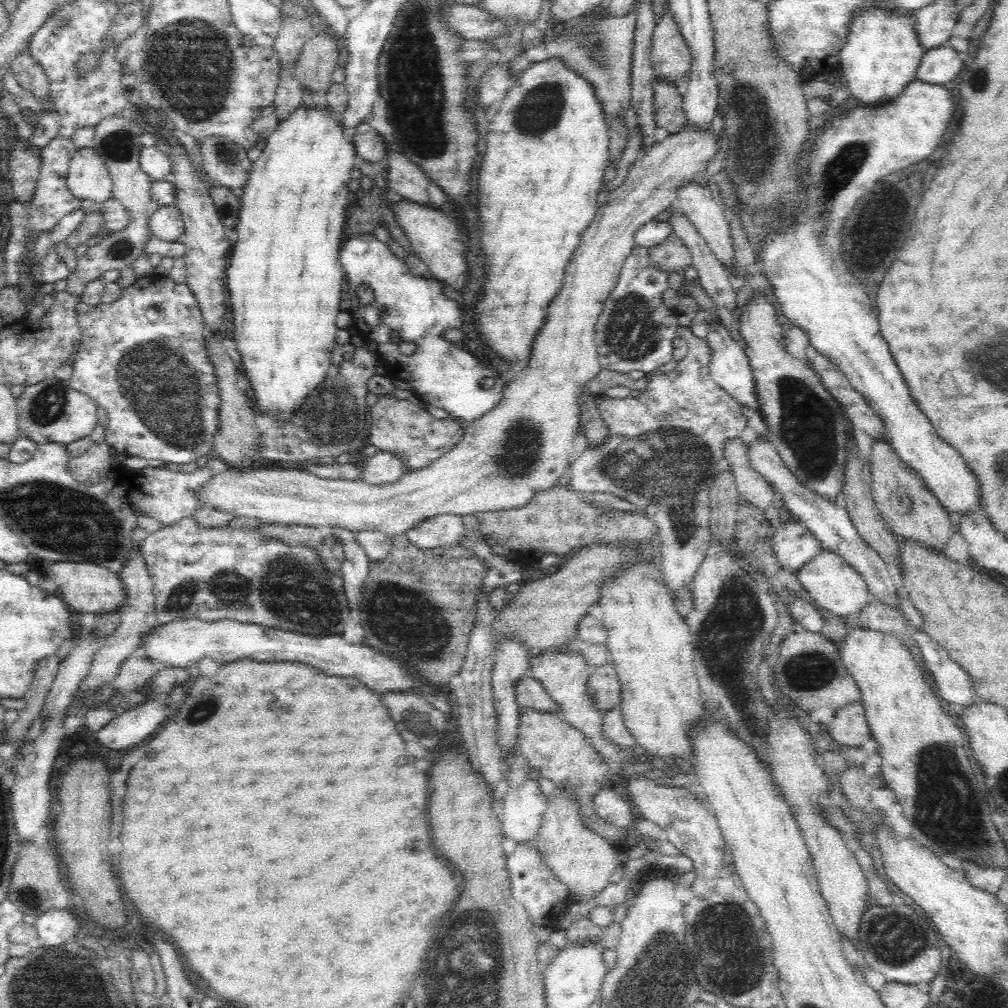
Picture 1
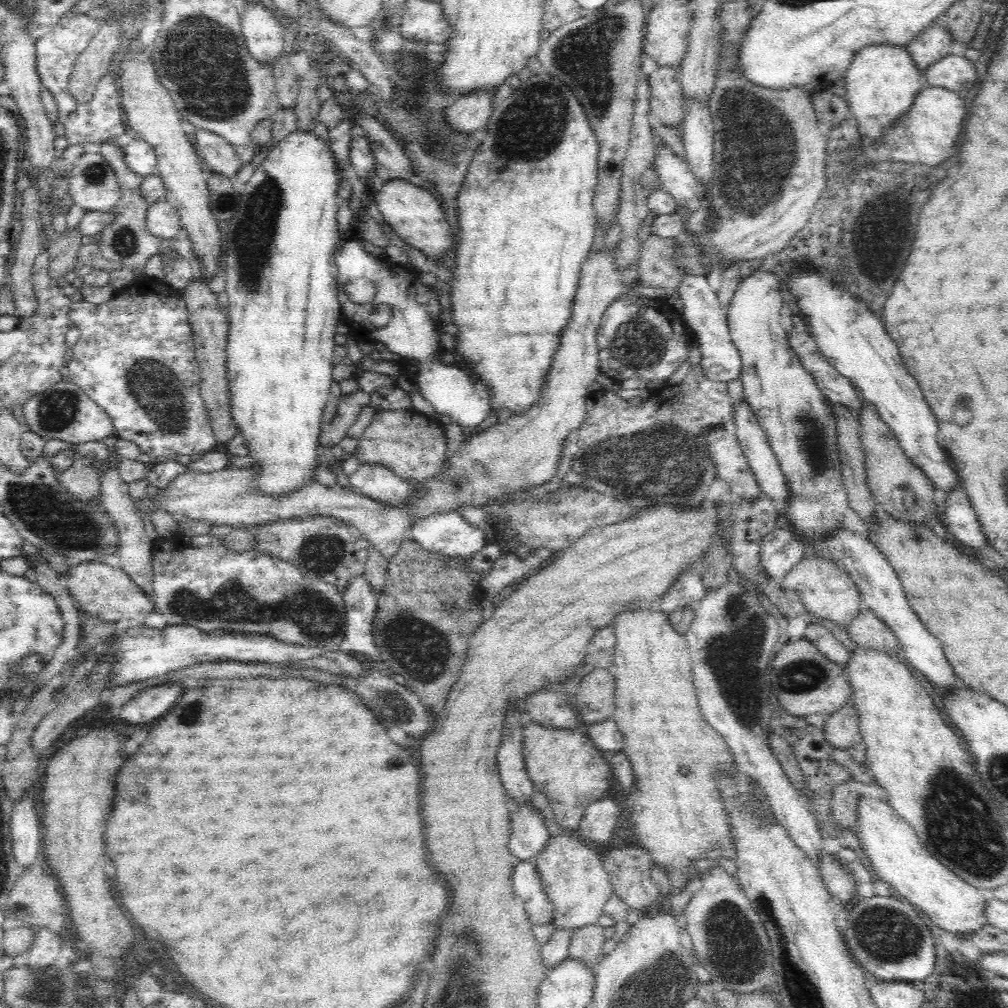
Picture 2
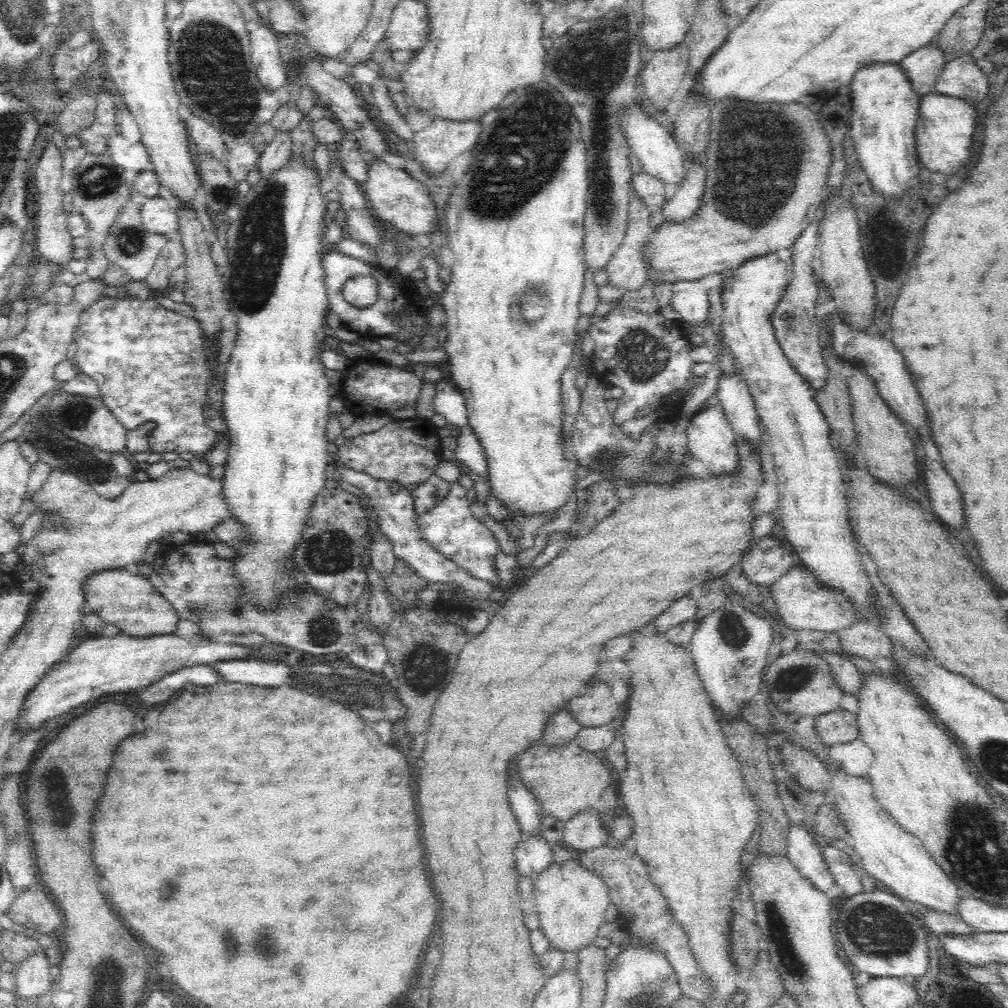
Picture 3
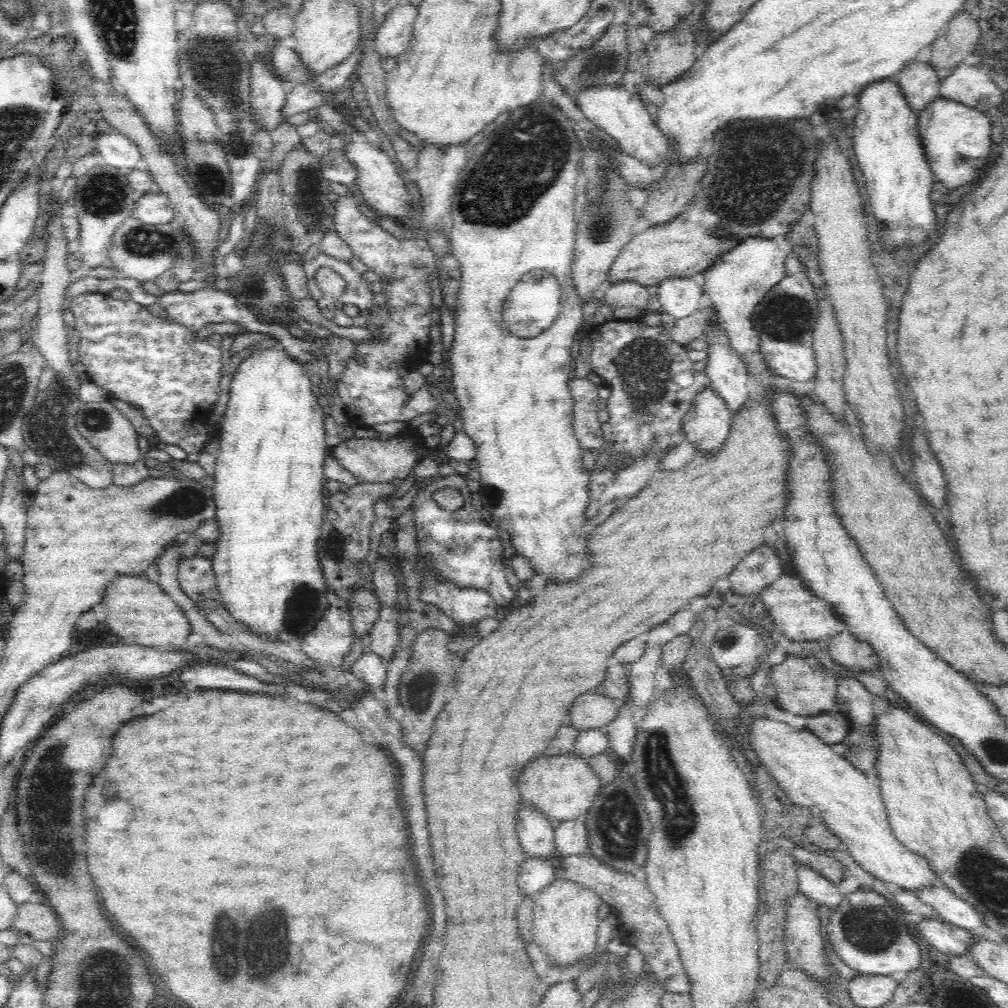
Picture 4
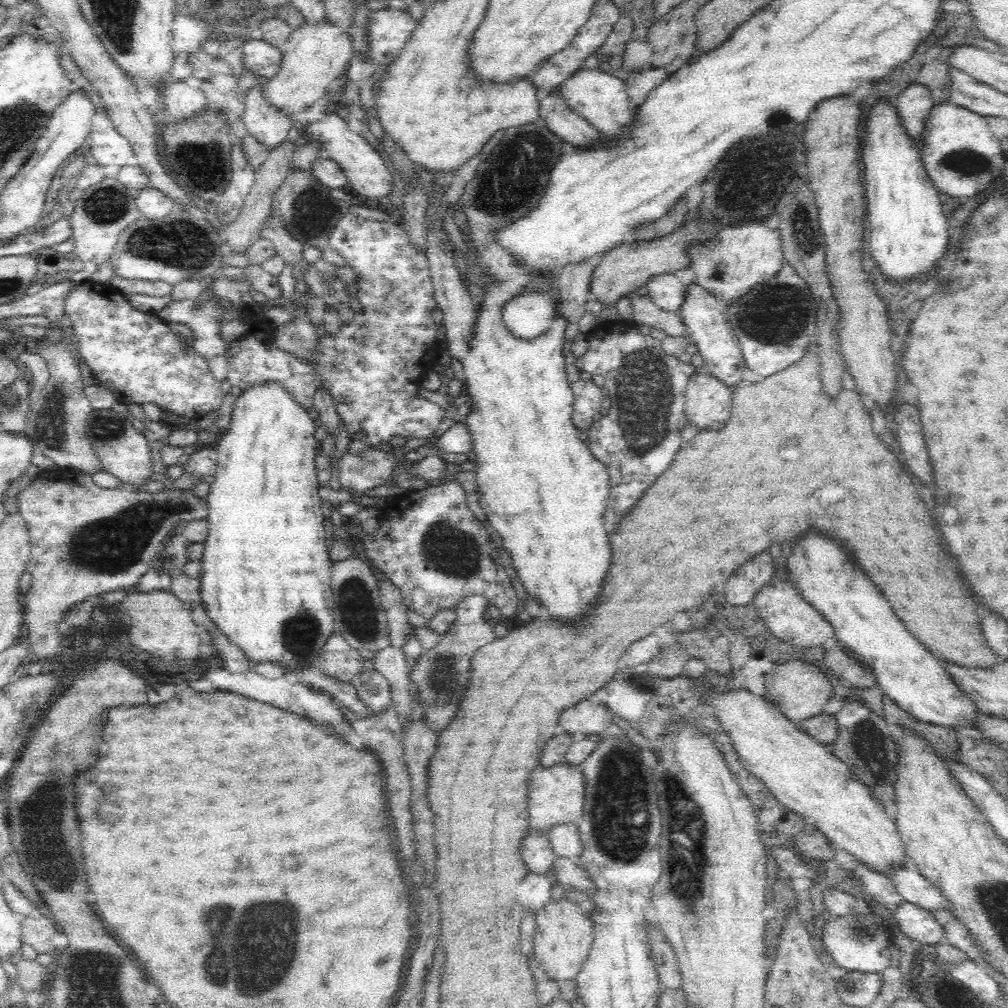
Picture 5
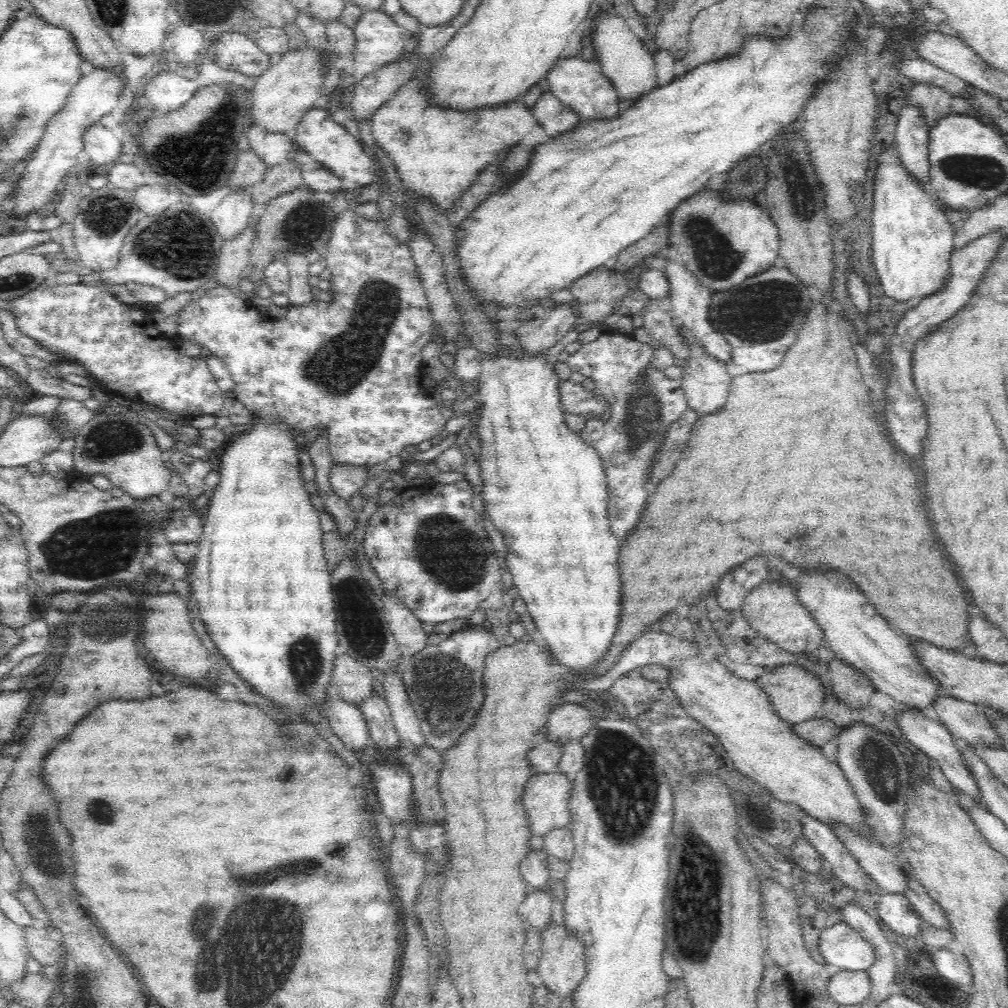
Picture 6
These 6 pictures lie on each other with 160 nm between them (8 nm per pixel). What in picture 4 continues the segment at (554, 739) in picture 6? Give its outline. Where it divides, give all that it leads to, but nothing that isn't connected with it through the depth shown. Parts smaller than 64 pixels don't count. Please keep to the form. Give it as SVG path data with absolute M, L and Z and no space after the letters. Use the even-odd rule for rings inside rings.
M594 692L586 693L572 703L567 723L580 732L604 729L616 718L618 711L612 699Z

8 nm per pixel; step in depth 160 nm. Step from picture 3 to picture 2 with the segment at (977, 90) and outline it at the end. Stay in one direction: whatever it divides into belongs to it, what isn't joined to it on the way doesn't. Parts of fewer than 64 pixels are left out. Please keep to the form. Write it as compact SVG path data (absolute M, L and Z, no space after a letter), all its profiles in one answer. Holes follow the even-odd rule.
M946 55L935 62L926 71L930 87L945 88L947 91L958 92L962 88L976 88L978 77L975 65L964 56Z

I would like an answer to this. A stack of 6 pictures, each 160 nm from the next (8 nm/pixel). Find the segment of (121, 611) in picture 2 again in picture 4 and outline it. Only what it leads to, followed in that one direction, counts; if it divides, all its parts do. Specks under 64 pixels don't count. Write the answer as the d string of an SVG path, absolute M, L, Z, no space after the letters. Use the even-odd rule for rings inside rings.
M121 576L109 584L103 601L108 602L110 608L105 622L121 638L121 642L158 650L186 648L187 638L192 632L190 621L159 584L142 576Z

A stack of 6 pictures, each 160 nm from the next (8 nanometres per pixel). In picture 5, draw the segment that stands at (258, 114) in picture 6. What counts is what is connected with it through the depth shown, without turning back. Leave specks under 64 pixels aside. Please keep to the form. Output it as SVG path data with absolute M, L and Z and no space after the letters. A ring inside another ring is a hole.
M328 19L317 25L305 22L298 30L293 30L281 53L278 72L267 79L260 91L272 107L276 107L292 120L323 98L329 84L348 71L348 64L353 57L349 32L342 31Z

